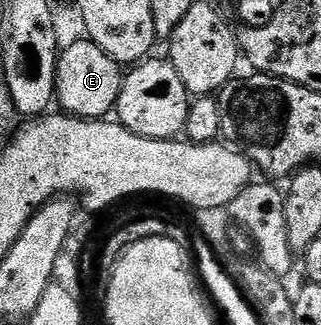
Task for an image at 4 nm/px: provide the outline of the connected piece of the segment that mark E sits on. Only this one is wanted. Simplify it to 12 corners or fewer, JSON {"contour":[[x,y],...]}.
{"contour":[[91,39],[58,53],[55,100],[102,120],[125,72]]}

